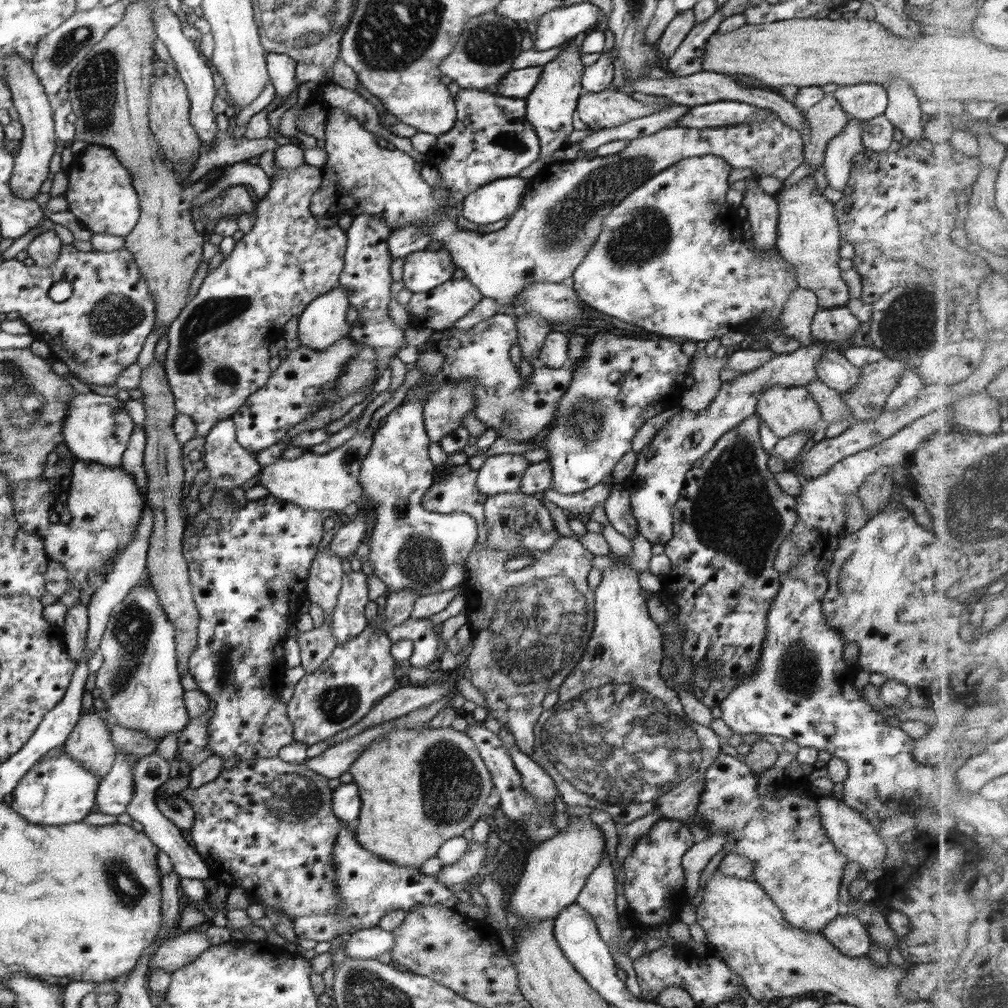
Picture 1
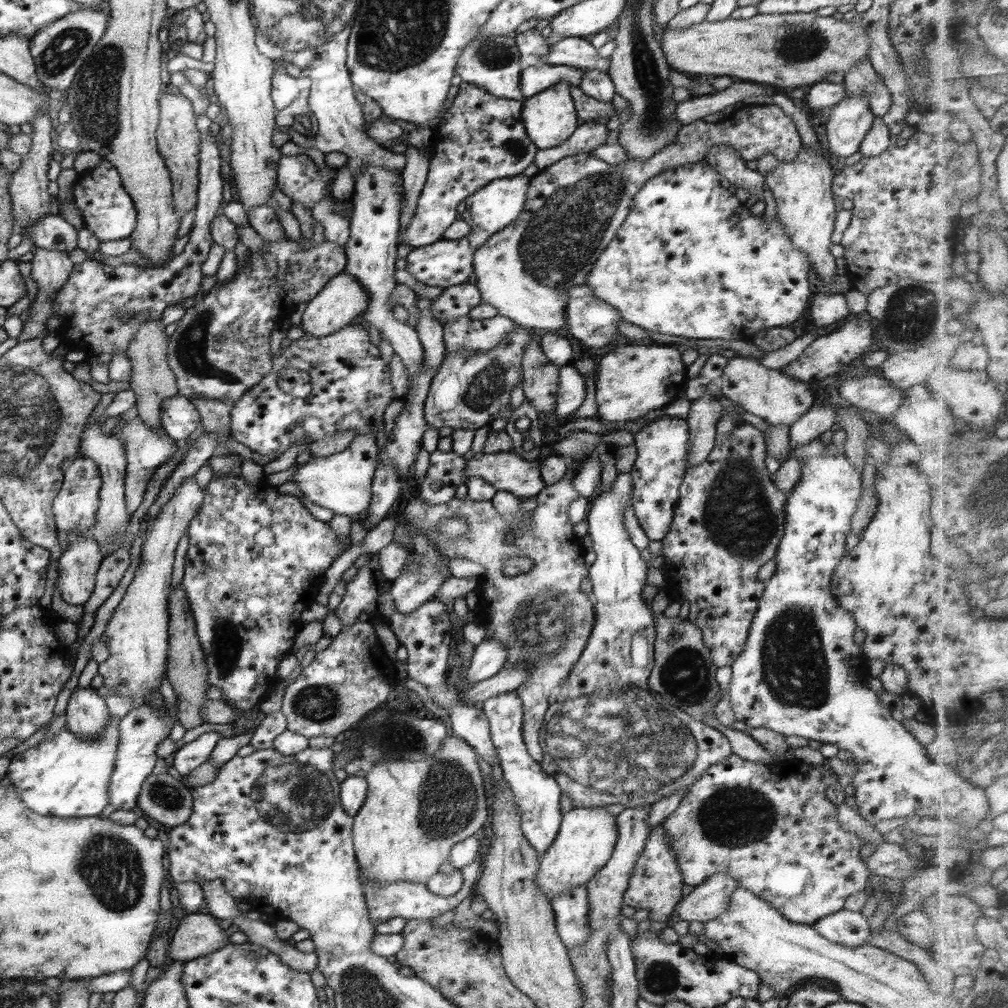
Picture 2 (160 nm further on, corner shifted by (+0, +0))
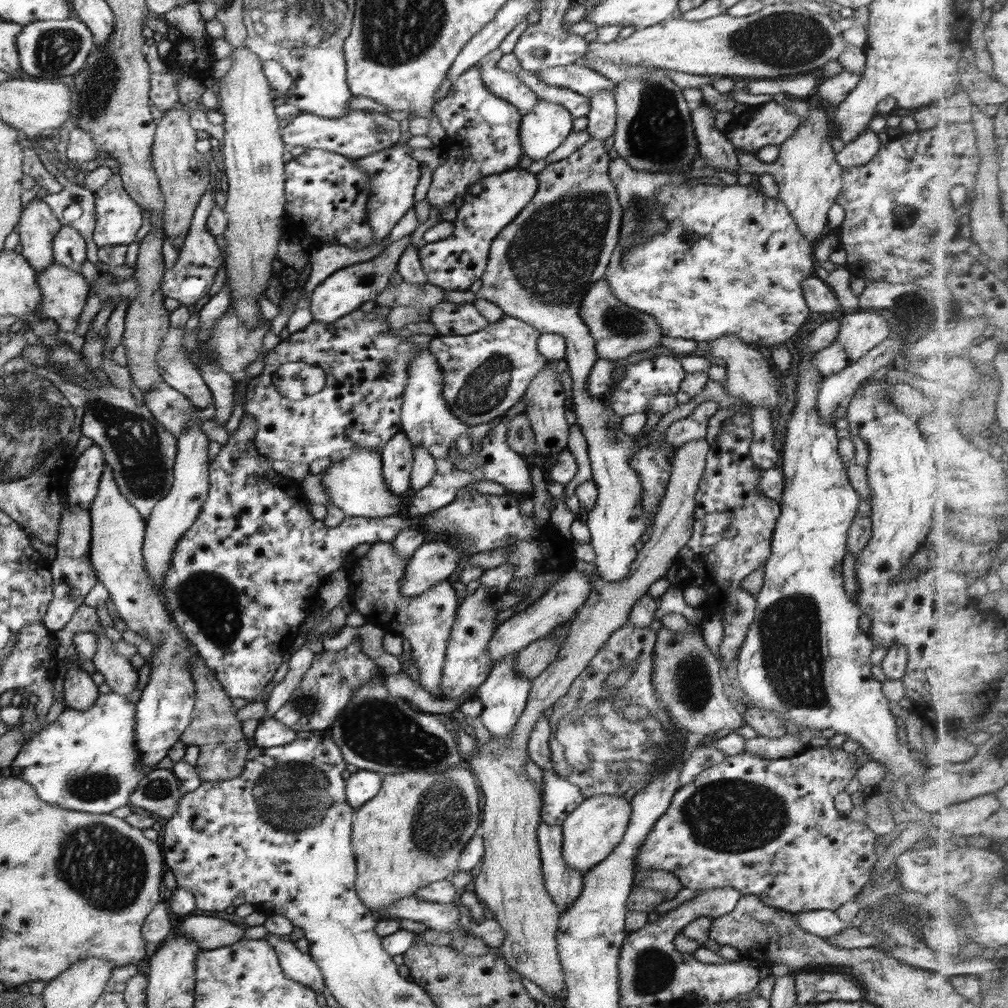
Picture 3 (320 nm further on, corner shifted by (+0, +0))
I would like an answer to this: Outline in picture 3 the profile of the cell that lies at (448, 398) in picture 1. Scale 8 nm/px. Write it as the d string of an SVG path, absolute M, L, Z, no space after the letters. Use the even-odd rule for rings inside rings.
M504 315L498 322L464 336L436 335L429 342L430 352L438 361L443 376L443 397L462 422L468 425L486 424L503 417L523 398L530 381L546 366L547 358L538 352L537 340L541 332L531 324Z

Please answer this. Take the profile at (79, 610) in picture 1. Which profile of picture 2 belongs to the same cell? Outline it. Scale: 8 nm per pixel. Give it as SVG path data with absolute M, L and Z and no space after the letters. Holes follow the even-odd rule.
M78 537L73 545L65 548L62 556L60 556L60 560L58 560L58 573L60 573L60 576L57 577L57 586L59 586L60 596L66 604L70 604L76 608L82 608L84 606L84 603L92 596L94 579L102 561L103 555L99 544L92 537Z

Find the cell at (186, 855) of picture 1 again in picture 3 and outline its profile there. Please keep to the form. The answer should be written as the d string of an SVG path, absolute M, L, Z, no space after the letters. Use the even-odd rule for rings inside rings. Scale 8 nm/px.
M269 932L264 940L274 948L279 966L286 977L315 990L316 994L323 993L327 989L320 968L309 953L302 954L289 938L276 936Z

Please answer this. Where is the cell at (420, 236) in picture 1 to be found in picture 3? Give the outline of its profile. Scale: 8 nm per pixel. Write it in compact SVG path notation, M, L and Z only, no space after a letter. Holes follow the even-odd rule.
M472 67L464 72L452 82L452 87L448 90L446 97L436 101L433 106L433 114L439 118L447 132L442 145L447 159L433 171L432 182L426 195L431 206L436 206L440 210L438 222L443 221L441 210L454 202L456 194L463 195L466 189L474 184L474 181L480 180L483 176L519 168L519 159L523 154L519 141L520 121L523 116L512 104L494 96L483 84L480 73L481 70L478 67Z

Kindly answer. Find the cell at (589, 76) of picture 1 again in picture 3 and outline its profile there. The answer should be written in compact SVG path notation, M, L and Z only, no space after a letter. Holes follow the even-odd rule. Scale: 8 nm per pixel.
M602 91L589 100L587 131L594 140L606 140L615 133L617 106L612 91Z

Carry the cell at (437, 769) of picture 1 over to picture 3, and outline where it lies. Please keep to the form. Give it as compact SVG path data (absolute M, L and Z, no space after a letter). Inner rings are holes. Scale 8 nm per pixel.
M466 761L459 762L456 766L451 766L442 772L428 772L424 770L414 770L401 772L400 774L383 775L380 792L374 798L370 799L360 808L355 809L351 822L351 843L355 852L357 862L357 877L355 880L355 891L358 899L368 906L372 914L377 914L378 911L386 911L388 906L396 903L396 901L415 894L420 887L428 886L439 880L450 879L453 872L459 871L459 858L462 849L466 843L475 835L476 829L481 823L480 796L478 796L478 784L474 780L474 773L469 770Z

